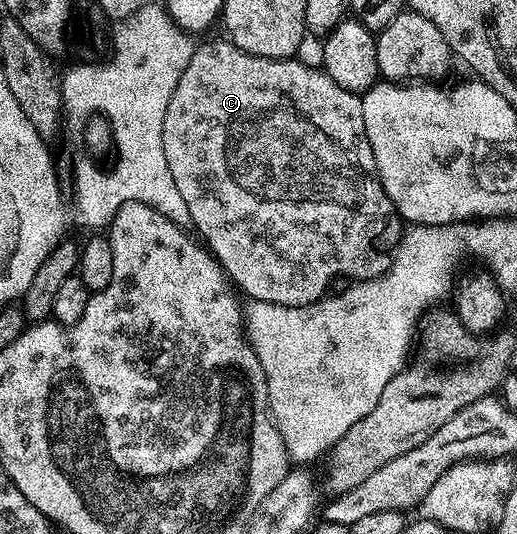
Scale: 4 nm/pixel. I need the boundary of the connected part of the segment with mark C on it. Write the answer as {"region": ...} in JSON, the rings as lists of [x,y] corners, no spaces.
{"region":[[[221,38],[214,39],[211,43],[199,42],[195,46],[188,61],[188,69],[180,73],[180,85],[176,85],[176,89],[170,93],[162,126],[164,161],[168,161],[172,181],[176,181],[176,189],[180,189],[184,205],[188,205],[193,230],[200,236],[201,242],[225,269],[231,284],[243,296],[246,294],[247,300],[255,303],[309,307],[323,298],[331,290],[330,282],[341,275],[350,279],[346,281],[367,281],[385,274],[390,269],[392,256],[404,231],[403,228],[386,227],[395,210],[388,193],[384,193],[384,185],[380,185],[372,145],[366,136],[361,98],[355,92],[340,89],[340,85],[336,85],[336,81],[332,81],[332,77],[328,77],[317,66],[299,63],[297,58],[265,59],[240,49],[229,38]]]}

